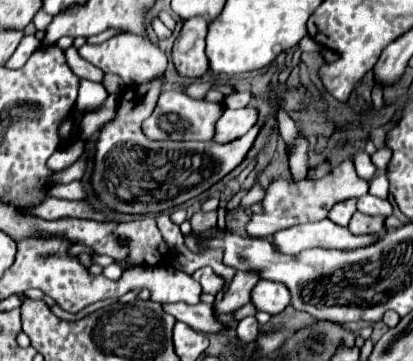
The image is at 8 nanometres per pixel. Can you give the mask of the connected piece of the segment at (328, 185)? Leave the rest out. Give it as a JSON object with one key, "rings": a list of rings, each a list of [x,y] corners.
{"rings":[[[345,159],[341,165],[337,165],[333,169],[333,173],[329,177],[311,181],[311,179],[303,179],[299,183],[289,181],[289,179],[277,179],[269,185],[267,195],[263,199],[263,215],[253,215],[251,221],[247,223],[247,233],[253,237],[269,237],[275,231],[299,225],[299,223],[311,223],[311,221],[321,221],[327,217],[329,209],[345,199],[351,197],[363,197],[369,191],[369,181],[361,179],[355,171],[355,167],[351,165],[349,159]]]}

